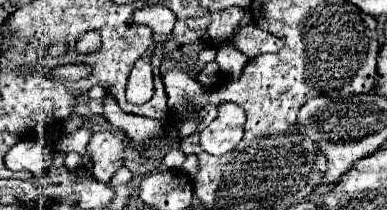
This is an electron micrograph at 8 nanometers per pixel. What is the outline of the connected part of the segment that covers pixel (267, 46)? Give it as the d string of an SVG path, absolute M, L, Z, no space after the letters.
M249 24L247 28L239 30L237 40L235 40L235 48L241 50L249 58L255 58L267 52L277 52L281 50L281 46L283 46L283 38L277 38L275 34L269 34L257 28L255 24Z

